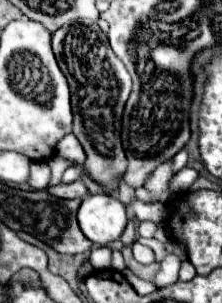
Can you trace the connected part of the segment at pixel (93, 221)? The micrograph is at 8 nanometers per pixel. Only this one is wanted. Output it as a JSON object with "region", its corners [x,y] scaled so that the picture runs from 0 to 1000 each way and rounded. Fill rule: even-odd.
{"region":[[[392,644],[365,663],[347,696],[347,729],[365,743],[374,776],[446,809],[491,809],[527,795],[572,743],[563,677],[500,644]]]}

